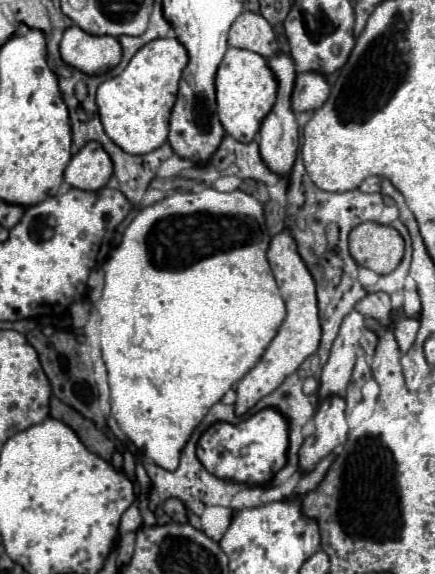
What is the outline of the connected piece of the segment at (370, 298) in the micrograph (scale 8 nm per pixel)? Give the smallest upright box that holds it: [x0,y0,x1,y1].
[356,293,390,321]

